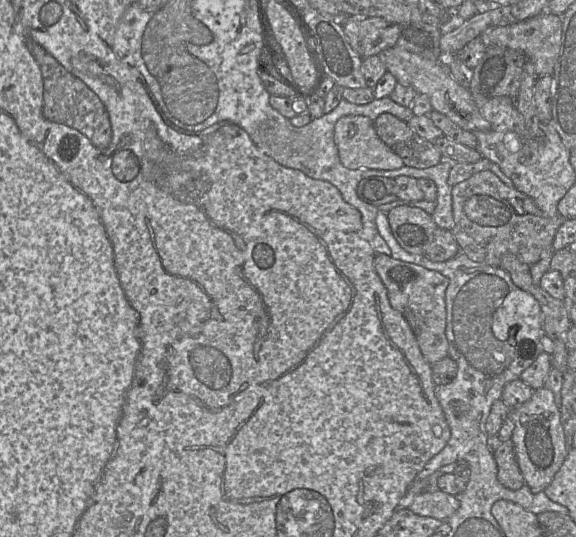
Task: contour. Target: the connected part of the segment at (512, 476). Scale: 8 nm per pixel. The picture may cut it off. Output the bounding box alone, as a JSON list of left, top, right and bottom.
[493,439,525,491]

